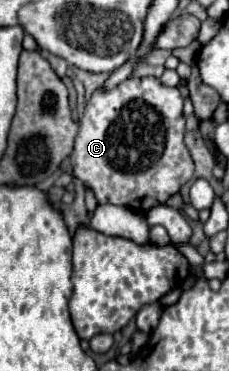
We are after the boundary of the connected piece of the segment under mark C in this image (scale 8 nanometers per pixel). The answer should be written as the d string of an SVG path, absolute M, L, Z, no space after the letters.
M128 78L112 92L104 94L102 90L96 90L90 98L84 118L80 120L74 152L70 154L72 174L94 190L98 202L122 204L146 212L152 206L164 204L166 198L176 194L194 174L194 162L184 146L184 134L182 96L178 88L162 86L158 78Z

